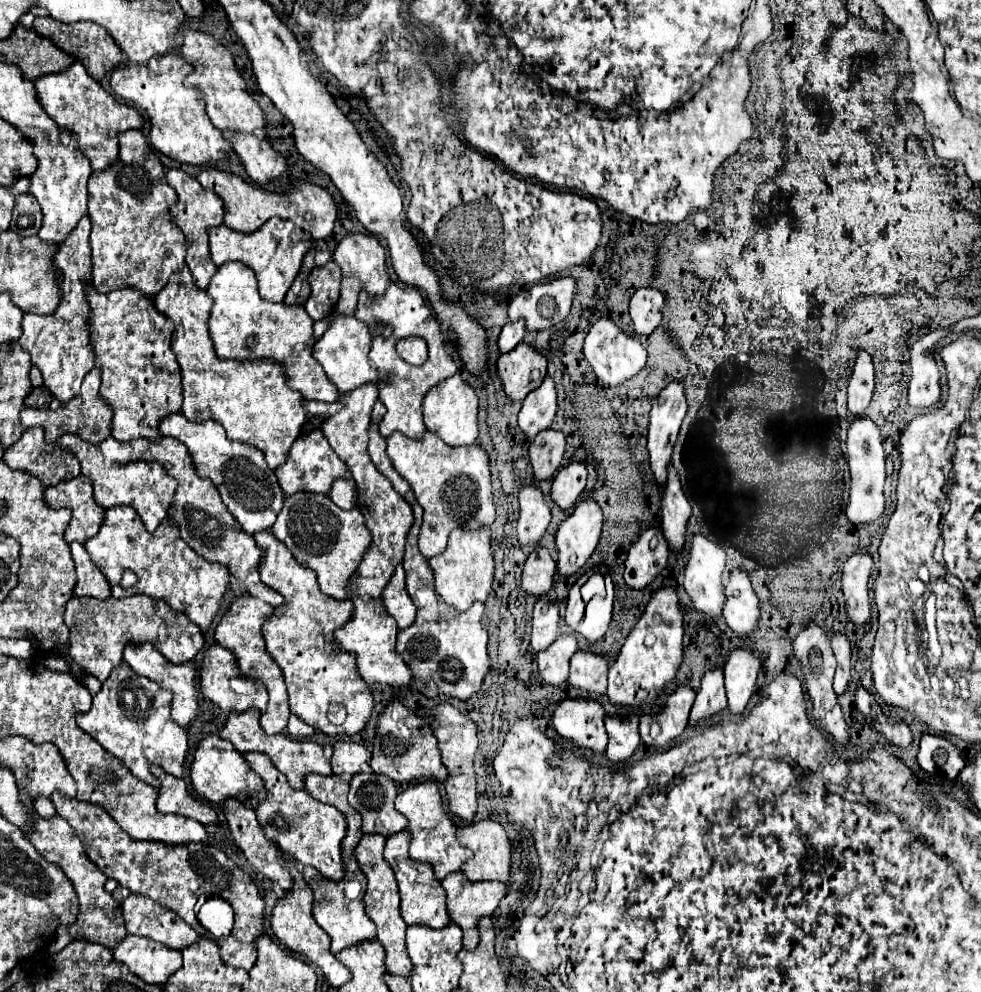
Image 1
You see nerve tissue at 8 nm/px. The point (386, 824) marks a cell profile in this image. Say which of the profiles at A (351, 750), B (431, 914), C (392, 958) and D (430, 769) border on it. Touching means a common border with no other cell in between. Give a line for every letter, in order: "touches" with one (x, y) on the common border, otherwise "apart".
A: touches (356, 773)
B: touches (396, 832)
C: touches (377, 834)
D: touches (383, 775)

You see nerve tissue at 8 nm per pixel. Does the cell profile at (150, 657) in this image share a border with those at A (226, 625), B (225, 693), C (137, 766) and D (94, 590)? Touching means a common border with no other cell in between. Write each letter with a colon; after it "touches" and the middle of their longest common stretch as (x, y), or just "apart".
A: apart
B: touches (197, 686)
C: touches (160, 687)
D: apart

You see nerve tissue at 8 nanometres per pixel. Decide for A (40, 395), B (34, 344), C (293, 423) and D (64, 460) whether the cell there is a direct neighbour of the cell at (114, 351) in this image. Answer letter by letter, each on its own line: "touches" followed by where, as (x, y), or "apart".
A: apart
B: touches (87, 323)
C: touches (172, 350)
D: apart

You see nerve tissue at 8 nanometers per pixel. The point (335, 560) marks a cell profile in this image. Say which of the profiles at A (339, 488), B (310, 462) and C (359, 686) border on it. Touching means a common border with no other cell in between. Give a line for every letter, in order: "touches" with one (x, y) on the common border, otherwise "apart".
A: touches (337, 505)
B: touches (307, 491)
C: touches (306, 567)

